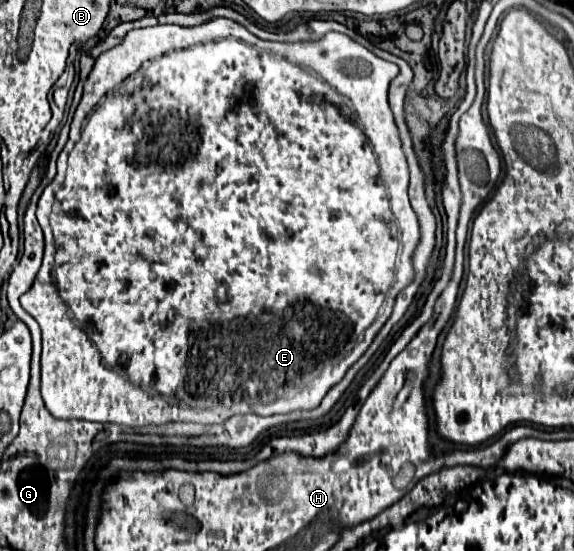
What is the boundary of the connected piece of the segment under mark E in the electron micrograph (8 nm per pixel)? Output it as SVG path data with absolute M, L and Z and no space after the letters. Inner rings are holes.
M213 19L213 21L207 21L207 23L203 23L203 25L201 25L201 27L191 27L191 29L185 29L185 27L179 27L179 25L155 25L155 27L147 27L147 29L135 29L135 31L131 31L131 33L127 33L127 37L125 37L125 39L123 39L123 43L121 43L121 45L117 45L117 47L113 47L113 49L111 49L111 51L105 51L105 53L101 53L101 55L99 55L99 57L97 57L97 61L95 61L95 65L93 65L93 71L91 71L91 75L89 75L89 79L87 79L87 83L85 83L85 89L83 89L83 99L81 99L81 103L79 103L79 107L77 107L77 111L75 111L75 115L73 115L73 121L71 121L71 133L69 133L69 138L68 138L68 141L67 141L67 143L66 143L66 145L65 145L65 146L64 146L64 148L63 148L63 150L62 150L62 152L61 152L61 153L60 153L60 154L59 154L59 157L58 157L58 159L57 159L57 173L56 173L56 176L55 176L55 178L54 178L54 179L53 179L53 181L52 181L52 182L51 182L51 183L50 183L50 184L49 184L49 185L48 185L48 186L47 186L47 187L46 187L46 188L45 188L45 189L44 189L44 191L43 191L43 193L42 193L42 195L41 195L41 197L40 197L40 198L39 198L39 201L38 201L38 205L37 205L37 210L36 210L36 217L37 217L37 220L38 220L38 222L39 222L39 224L40 224L40 226L41 226L41 228L42 228L42 230L43 230L43 234L44 234L44 244L45 244L45 247L44 247L44 255L43 255L43 260L42 260L42 265L41 265L41 269L39 269L39 271L38 271L38 273L37 273L37 277L35 277L35 281L33 281L33 285L31 285L31 289L29 289L29 291L27 291L27 293L23 293L23 295L21 295L21 305L23 305L23 309L25 309L25 311L27 311L27 313L29 313L29 315L31 315L31 317L33 317L33 319L35 319L35 321L37 321L37 323L39 323L39 325L41 325L41 331L43 331L43 353L41 353L41 395L43 395L43 401L45 401L45 405L47 405L47 409L49 409L49 411L51 411L51 415L55 415L55 417L59 417L59 419L85 419L85 421L99 421L99 423L121 423L121 425L129 425L129 427L143 427L143 425L149 425L149 423L155 423L155 425L163 425L163 423L169 423L169 421L193 421L193 423L205 423L205 425L207 425L207 423L223 423L223 421L225 421L225 419L227 419L227 417L231 417L231 415L235 415L235 413L257 413L257 415L275 415L275 413L289 413L289 411L295 411L295 409L311 409L311 407L317 407L317 405L319 405L319 401L322 401L322 399L323 399L323 398L324 398L324 395L326 395L326 393L327 393L327 392L328 392L328 391L329 391L329 389L331 389L331 387L333 387L333 386L334 386L334 385L336 385L336 384L337 384L337 383L339 383L339 381L341 381L341 379L342 379L342 378L343 378L343 375L345 375L345 371L347 371L347 369L349 369L349 367L351 367L351 365L353 365L353 363L355 363L355 361L357 361L357 359L359 359L359 357L361 357L361 355L363 355L363 353L365 353L365 349L367 349L367 347L369 347L369 346L370 346L370 345L371 345L371 341L373 341L373 337L375 337L375 335L377 335L377 331L379 331L379 329L381 329L381 327L383 327L383 323L385 323L385 321L387 321L387 319L389 319L389 315L391 315L391 309L393 309L393 303L395 303L395 297L397 297L397 293L399 293L399 291L401 291L401 289L403 289L403 287L405 287L405 285L407 285L407 283L409 283L409 281L411 281L411 277L413 277L413 265L411 265L411 253L413 253L413 251L415 251L415 245L417 245L417 241L419 241L419 221L417 221L417 217L415 217L415 211L413 211L413 209L411 209L411 205L409 205L409 197L407 197L407 185L409 185L409 173L407 173L407 161L405 161L405 157L403 157L403 151L401 151L401 141L399 141L399 133L397 133L397 129L395 129L395 121L393 121L393 113L391 113L391 109L389 109L389 103L387 103L387 89L389 89L389 83L391 83L391 79L393 79L393 77L395 77L395 75L397 75L397 67L395 67L395 65L393 65L393 63L389 63L389 61L383 61L383 59L379 59L379 57L377 57L377 55L373 55L373 53L371 53L371 51L369 51L369 49L365 49L365 47L363 47L363 45L359 45L359 43L355 43L355 41L351 41L351 39L349 39L349 37L347 37L347 35L341 35L341 33L327 33L327 35L325 35L325 37L323 37L323 39L321 39L321 41L307 41L307 43L273 43L273 41L263 41L263 39L259 39L259 37L257 37L257 36L255 36L255 35L253 35L253 33L251 33L251 31L247 31L247 29L245 29L245 27L243 27L243 25L239 25L239 23L235 23L235 21L229 21L229 19ZM95 105L97 105L97 109L95 109L95 111L93 111L93 115L91 115L91 117L89 117L89 121L87 121L87 125L85 125L85 129L83 129L83 131L81 131L81 125L83 125L83 121L85 121L85 117L87 117L87 115L89 115L89 111L91 111L91 109L93 109L93 107L95 107ZM53 257L55 257L55 281L57 281L57 287L59 287L59 291L57 291L57 287L55 287L55 281L53 281ZM63 301L65 301L65 303L67 303L67 305L69 305L69 309L71 309L71 313L73 313L73 317L75 317L75 323L77 323L77 325L79 325L79 327L77 327L77 325L75 325L75 323L73 323L73 321L71 321L71 317L69 317L69 309L67 309L67 305L65 305L65 303L63 303Z

